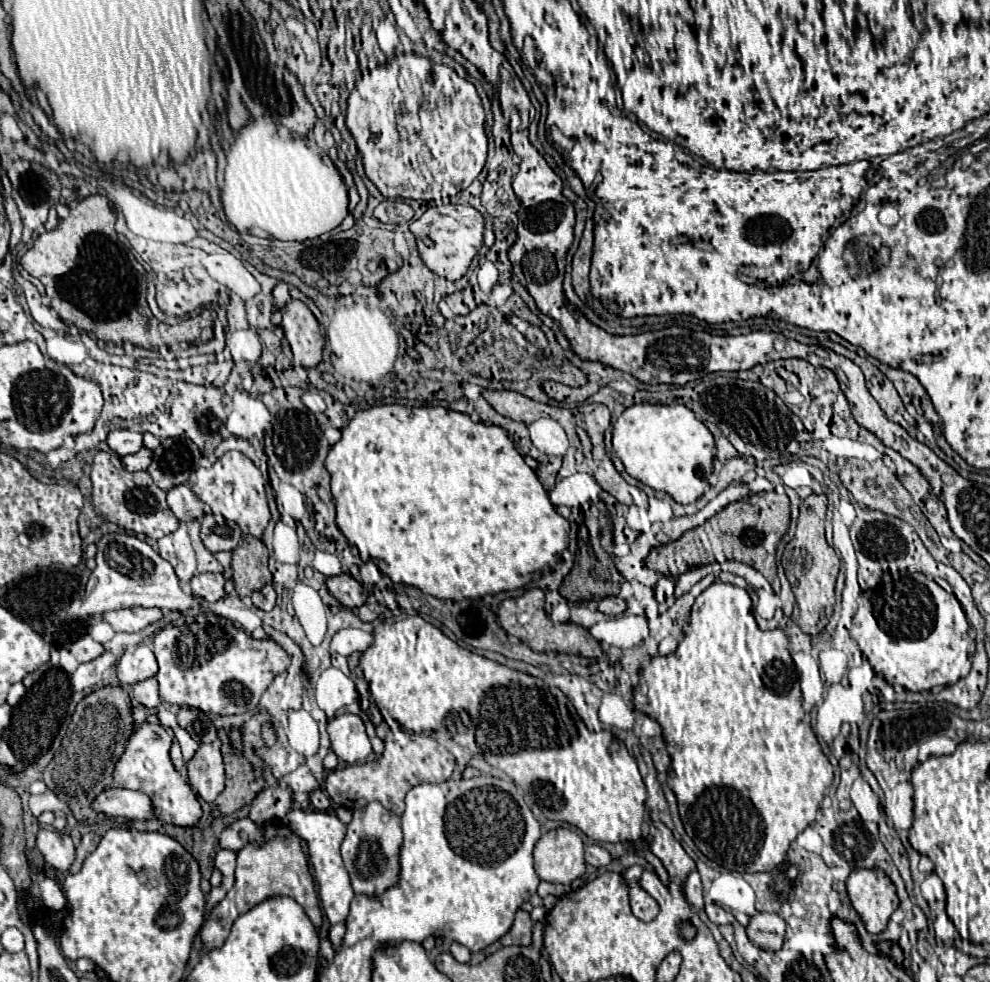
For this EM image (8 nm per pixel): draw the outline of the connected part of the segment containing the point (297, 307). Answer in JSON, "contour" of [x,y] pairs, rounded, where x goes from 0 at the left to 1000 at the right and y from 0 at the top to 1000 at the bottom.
{"contour":[[[292,305],[288,310],[284,334],[302,371],[306,371],[308,375],[316,375],[324,369],[328,344],[316,318],[304,305]]]}

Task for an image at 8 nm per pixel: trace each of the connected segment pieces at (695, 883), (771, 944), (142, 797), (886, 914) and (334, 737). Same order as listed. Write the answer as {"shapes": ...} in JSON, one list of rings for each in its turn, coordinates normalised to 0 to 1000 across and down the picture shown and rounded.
{"shapes":[[[[700,886],[694,890],[694,896],[690,898],[690,908],[692,908],[692,914],[704,923],[704,925],[710,925],[710,902],[708,902],[708,896],[706,896],[706,888]]],[[[765,929],[759,933],[755,943],[755,953],[771,967],[787,967],[791,963],[793,951],[793,937],[787,931],[779,929]]],[[[110,802],[108,807],[96,813],[94,823],[114,833],[138,833],[138,835],[157,833],[153,813],[146,807],[136,807],[128,802]]],[[[864,884],[856,894],[856,910],[880,951],[888,951],[908,923],[904,902],[890,886]]],[[[346,727],[332,735],[330,739],[334,762],[340,768],[340,772],[359,778],[363,774],[369,774],[377,762],[369,747],[369,739],[363,729],[359,727]]]]}

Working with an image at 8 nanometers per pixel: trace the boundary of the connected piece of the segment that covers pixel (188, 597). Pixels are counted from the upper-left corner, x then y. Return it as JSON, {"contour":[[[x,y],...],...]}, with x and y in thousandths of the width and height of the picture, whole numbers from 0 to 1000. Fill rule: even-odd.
{"contour":[[[116,542],[108,544],[98,552],[98,578],[92,582],[86,607],[76,611],[68,621],[64,631],[76,633],[80,629],[88,629],[94,625],[106,625],[110,621],[120,619],[163,619],[175,623],[187,623],[191,619],[205,619],[205,611],[201,607],[185,603],[181,591],[169,570],[165,570],[148,552],[142,552],[138,546]],[[126,580],[126,585],[118,582]]]}

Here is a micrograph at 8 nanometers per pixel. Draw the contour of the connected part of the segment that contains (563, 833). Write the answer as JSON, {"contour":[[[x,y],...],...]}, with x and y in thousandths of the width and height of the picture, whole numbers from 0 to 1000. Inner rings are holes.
{"contour":[[[573,843],[548,849],[540,859],[538,874],[544,894],[559,900],[577,900],[591,890],[589,857],[583,847]]]}

